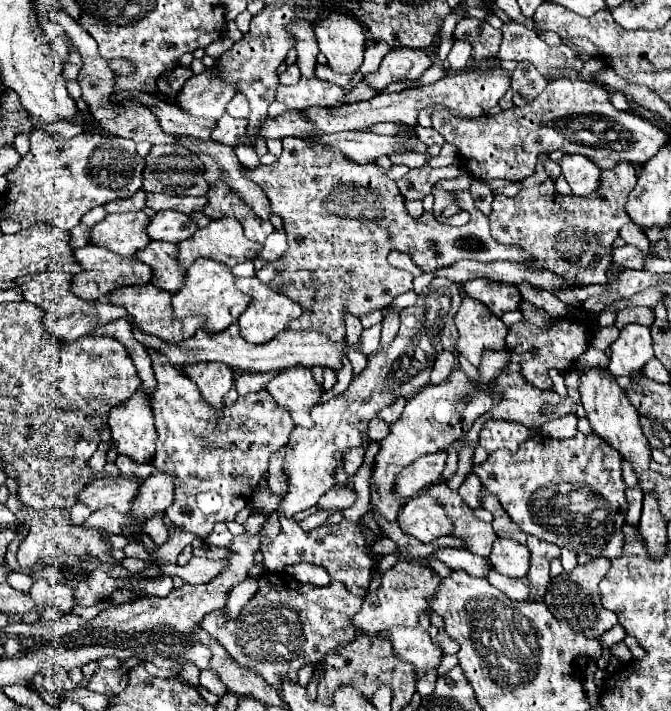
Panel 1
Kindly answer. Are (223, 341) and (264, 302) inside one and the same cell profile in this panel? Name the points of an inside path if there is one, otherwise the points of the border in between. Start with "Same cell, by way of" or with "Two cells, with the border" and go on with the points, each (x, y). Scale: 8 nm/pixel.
Two cells, with the border (240, 328), (242, 338), (250, 344), (265, 344), (273, 340), (280, 332), (289, 329)

